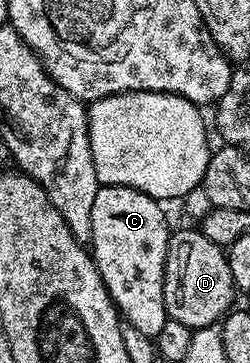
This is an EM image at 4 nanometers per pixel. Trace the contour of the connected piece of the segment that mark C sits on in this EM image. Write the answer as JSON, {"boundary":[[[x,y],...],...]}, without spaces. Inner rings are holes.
{"boundary":[[[99,185],[96,200],[92,204],[92,236],[88,243],[96,268],[122,320],[153,339],[157,339],[158,333],[168,326],[164,308],[164,268],[172,230],[171,227],[166,227],[166,214],[162,211],[162,206],[159,199],[149,198],[136,188]]]}

